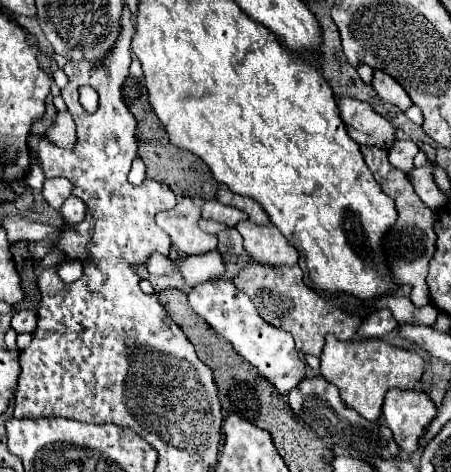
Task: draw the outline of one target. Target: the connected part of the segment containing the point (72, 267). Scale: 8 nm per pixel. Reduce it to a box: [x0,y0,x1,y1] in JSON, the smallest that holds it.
[56,260,86,284]

